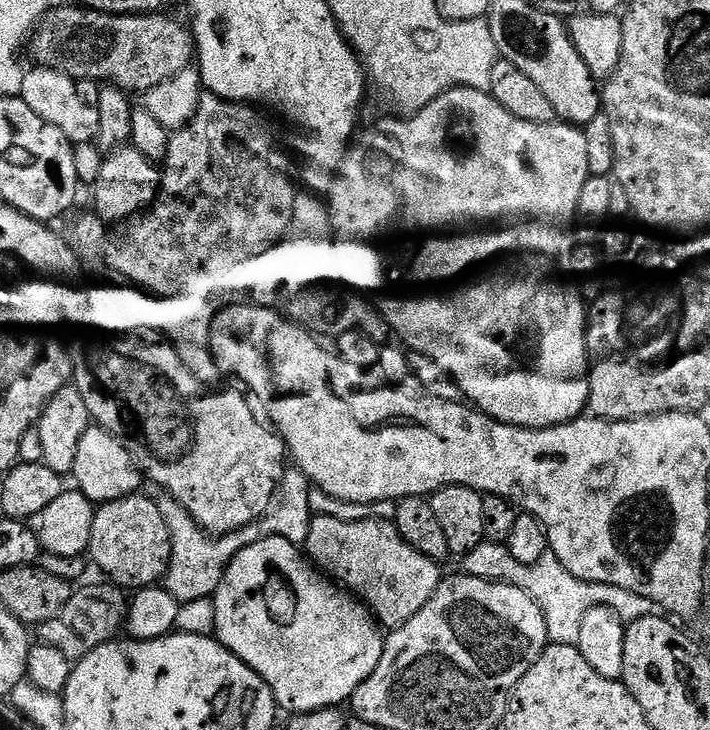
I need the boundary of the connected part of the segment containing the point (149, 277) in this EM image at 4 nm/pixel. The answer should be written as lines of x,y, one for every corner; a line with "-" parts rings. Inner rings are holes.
204,94
200,97
200,105
194,114
194,118
185,128
177,128
169,135
168,154
162,161
160,174
160,193
156,195
156,202
147,209
146,214
141,214
127,225
125,232
108,232
109,225
96,215
95,211
88,213
76,224
76,240
74,244
81,253
88,256
97,256
104,260
104,264
112,272
117,272
129,285
141,290
147,290
154,296
207,296
209,298
217,295
216,291
239,273
242,262
250,262
258,254
270,250
288,233
294,218
294,202
298,195
296,180
292,177
292,164
288,161
286,153
280,149
276,136
272,133
270,125
264,121
265,113
259,107
245,104
239,100
223,100
221,96

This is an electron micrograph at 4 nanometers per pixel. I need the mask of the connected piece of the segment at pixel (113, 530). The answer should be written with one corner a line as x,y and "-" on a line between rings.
137,494
99,505
87,555
90,560
92,556
93,562
108,575
105,577
119,588
139,590
159,585
168,573
172,543
156,500

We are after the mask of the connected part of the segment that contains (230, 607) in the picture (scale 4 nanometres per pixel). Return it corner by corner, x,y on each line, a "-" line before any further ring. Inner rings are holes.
262,538
262,542
246,546
230,562
214,597
214,618
215,639
272,687
277,709
285,708
288,714
347,705
354,690
382,662
386,636
368,605
329,579
297,545
286,542
286,538

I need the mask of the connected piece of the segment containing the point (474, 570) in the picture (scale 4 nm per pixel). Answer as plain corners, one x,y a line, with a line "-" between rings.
482,543
474,546
462,558
463,575
482,578
483,580
497,580
500,584
510,583
520,588
542,610
546,618
546,630
549,641
553,644
575,644
578,642
578,630
582,630
582,618
590,614
598,606
606,606
614,610
625,622
653,615
654,605
650,598
642,598
642,594
634,594
630,590
622,590
622,586
613,584
591,584
585,580
574,578
562,562
550,550
538,562
523,564
510,554
510,550
502,544

